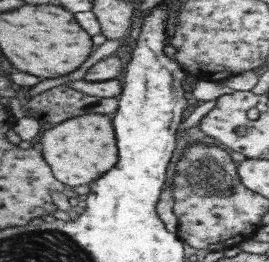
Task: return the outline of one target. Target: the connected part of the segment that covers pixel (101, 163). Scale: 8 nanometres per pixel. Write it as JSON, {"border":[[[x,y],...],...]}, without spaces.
{"border":[[[102,113],[78,116],[47,130],[42,139],[44,157],[58,179],[72,187],[88,185],[104,177],[120,161],[113,119]]]}

